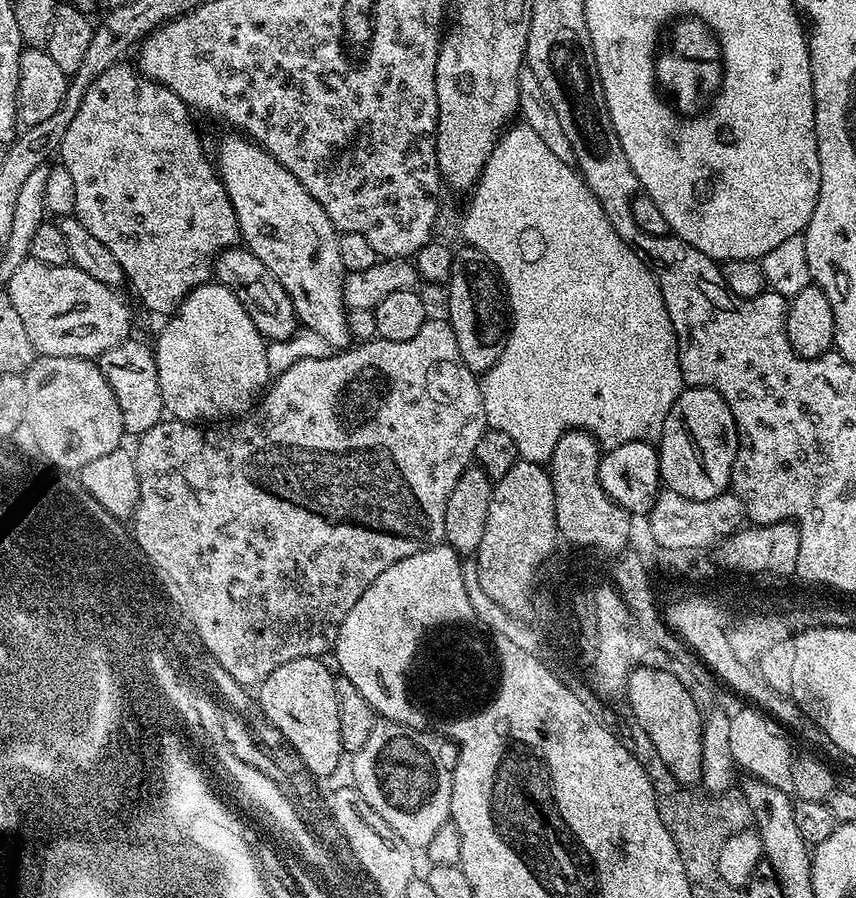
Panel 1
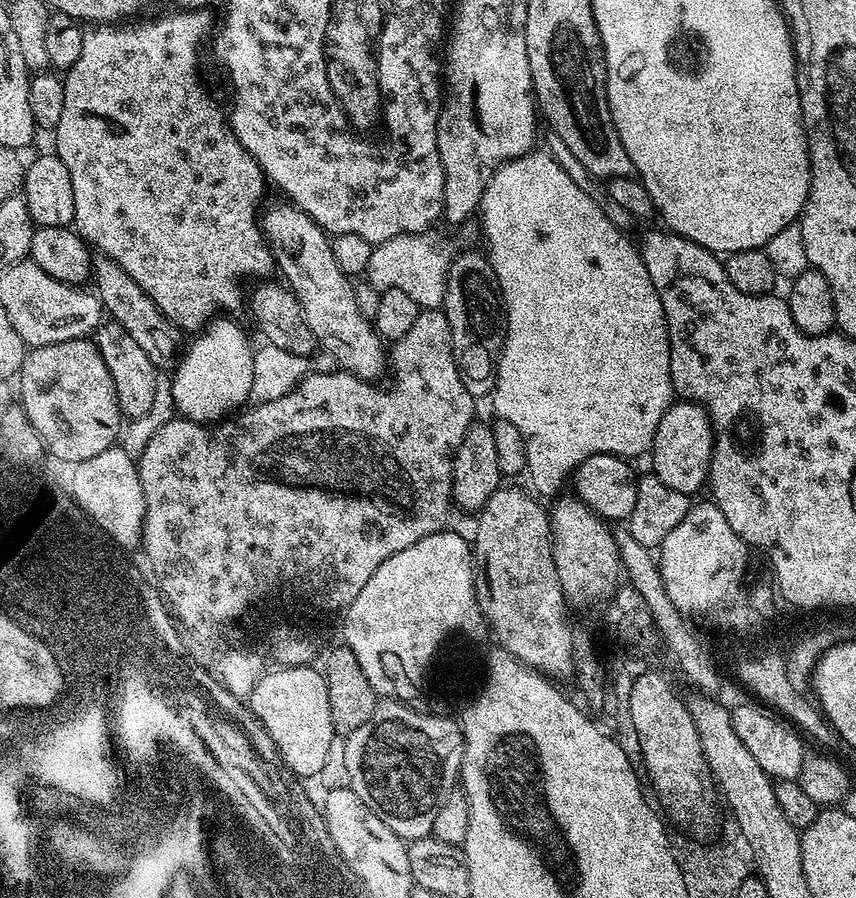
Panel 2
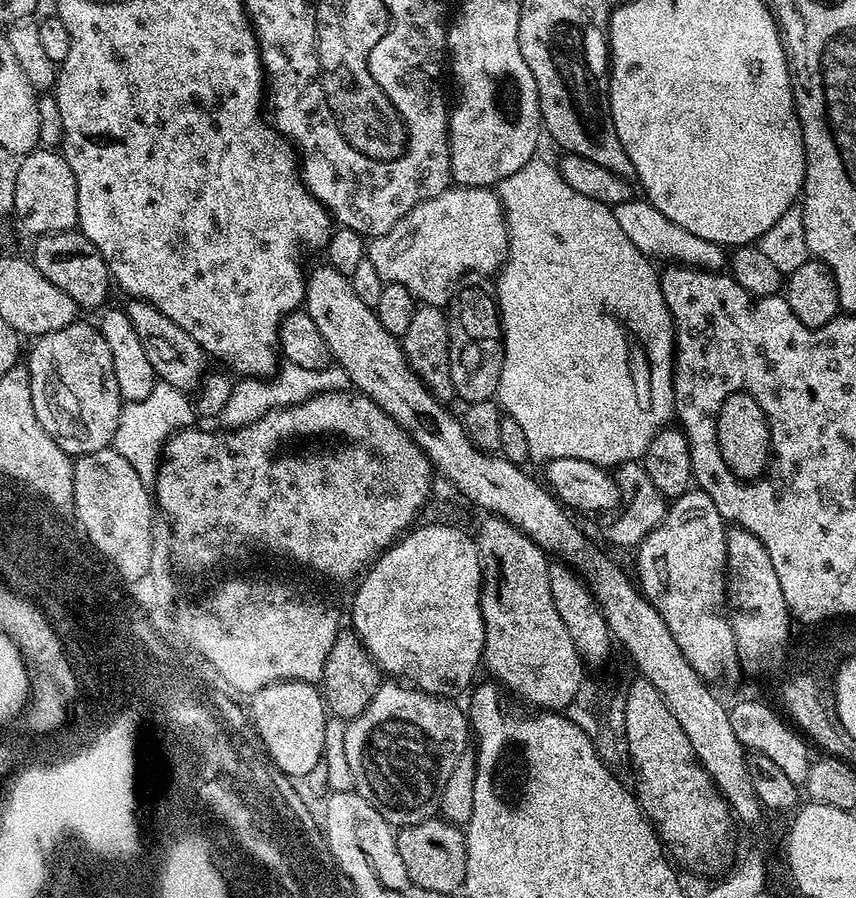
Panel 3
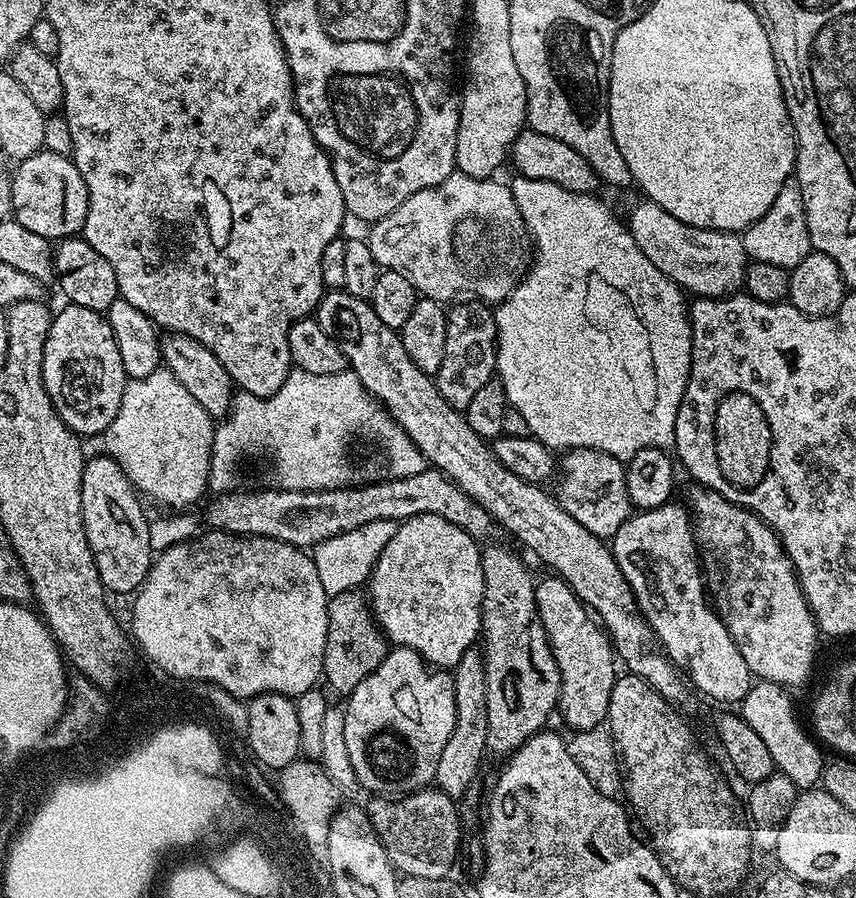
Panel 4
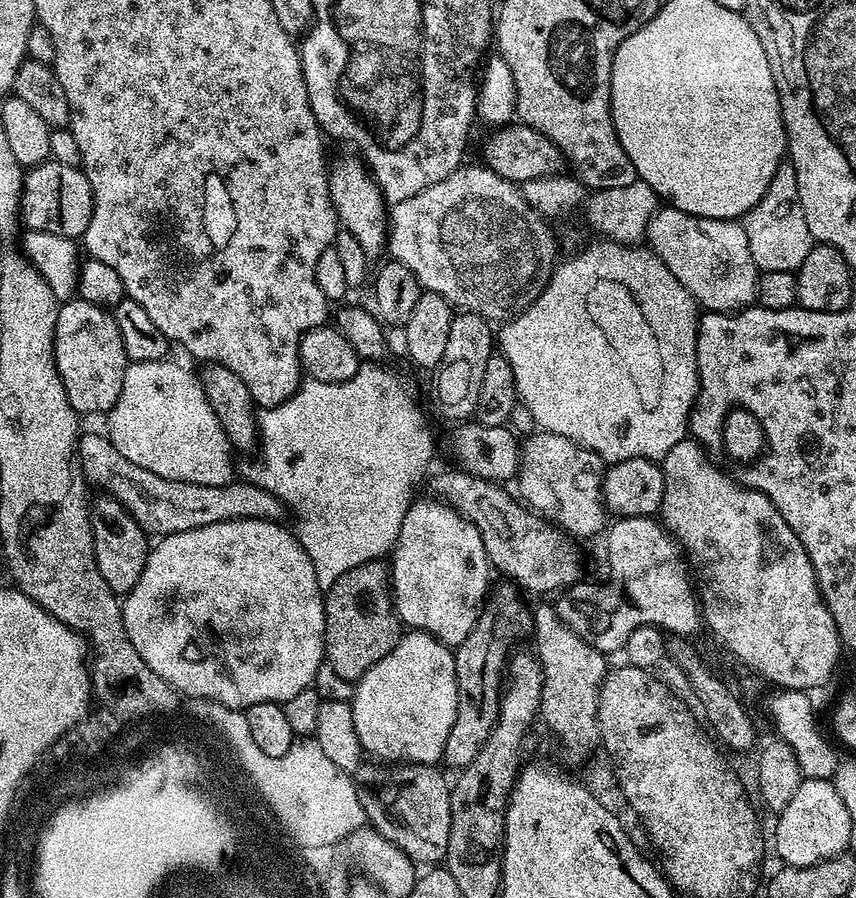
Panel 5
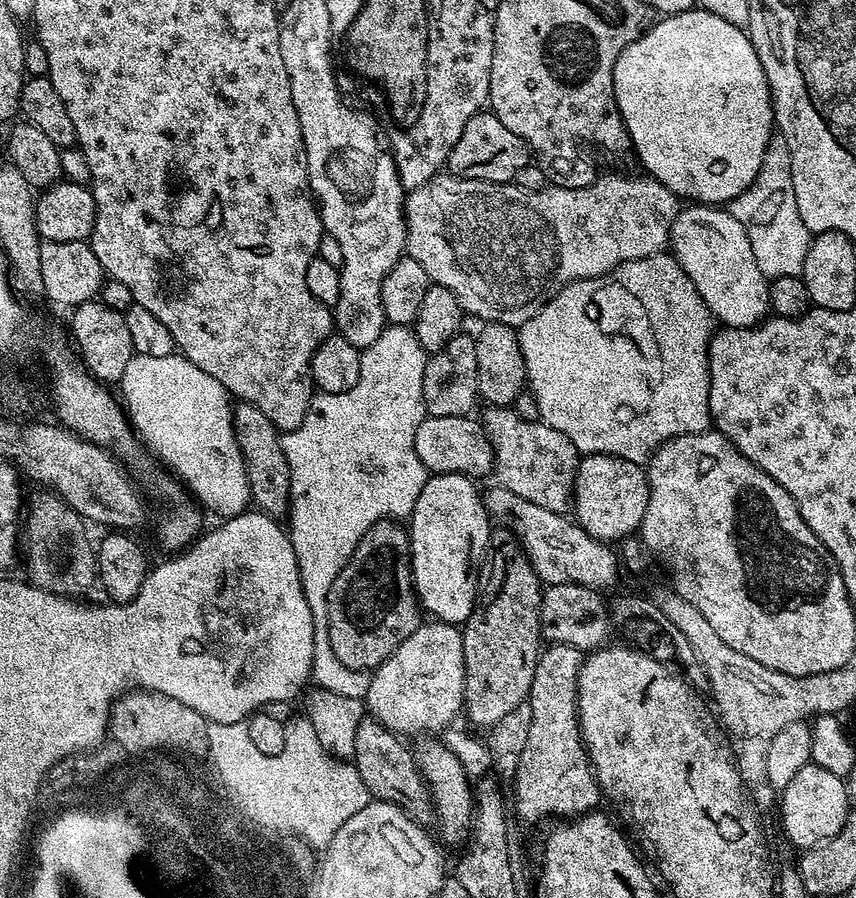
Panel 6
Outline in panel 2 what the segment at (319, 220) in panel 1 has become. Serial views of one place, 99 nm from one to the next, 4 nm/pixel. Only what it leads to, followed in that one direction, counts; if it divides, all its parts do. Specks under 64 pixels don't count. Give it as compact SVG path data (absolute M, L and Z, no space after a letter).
M283 203L270 209L265 216L263 213L262 227L275 267L298 298L302 314L306 314L306 322L310 330L314 330L317 345L343 371L353 372L360 380L379 381L380 371L390 364L385 341L376 333L373 321L358 306L353 281L338 270L329 233L319 228L301 208Z

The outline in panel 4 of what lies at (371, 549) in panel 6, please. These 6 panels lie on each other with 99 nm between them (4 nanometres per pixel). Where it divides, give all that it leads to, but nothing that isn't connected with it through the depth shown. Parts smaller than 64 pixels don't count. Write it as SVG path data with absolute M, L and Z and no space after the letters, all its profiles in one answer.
M363 591L337 592L328 602L328 629L324 651L323 679L336 692L352 692L386 658L389 641L372 615L372 606Z

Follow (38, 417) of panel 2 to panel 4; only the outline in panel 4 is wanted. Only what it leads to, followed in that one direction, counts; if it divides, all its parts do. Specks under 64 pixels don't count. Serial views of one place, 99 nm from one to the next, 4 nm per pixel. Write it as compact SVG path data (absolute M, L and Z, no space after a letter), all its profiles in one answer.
M65 303L61 312L57 311L52 318L52 325L46 334L46 346L42 354L42 382L58 418L66 422L66 426L81 438L99 437L118 414L118 406L122 402L124 386L129 378L124 373L122 354L118 354L118 342L114 338L114 330L110 326L107 315L94 310L86 310L86 306Z

